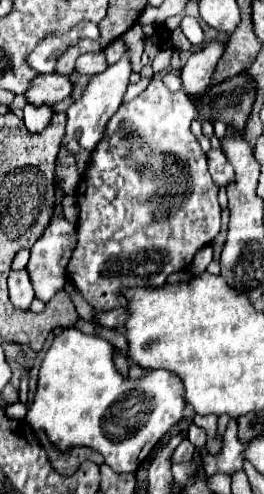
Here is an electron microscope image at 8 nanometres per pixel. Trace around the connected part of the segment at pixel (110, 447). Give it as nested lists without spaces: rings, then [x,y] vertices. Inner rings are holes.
[[[80,328],[62,330],[62,334],[54,338],[40,366],[38,390],[28,408],[26,422],[34,430],[44,430],[50,442],[62,452],[68,450],[68,446],[90,446],[104,456],[114,472],[136,472],[164,434],[184,420],[184,384],[176,374],[166,370],[146,370],[140,378],[122,376],[114,366],[114,356],[114,346],[108,340],[96,334],[86,334]]]

